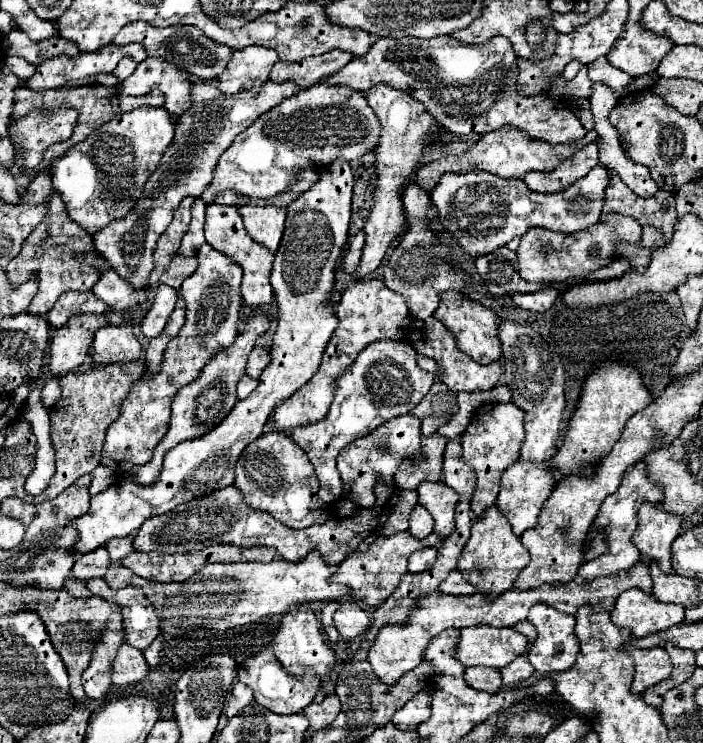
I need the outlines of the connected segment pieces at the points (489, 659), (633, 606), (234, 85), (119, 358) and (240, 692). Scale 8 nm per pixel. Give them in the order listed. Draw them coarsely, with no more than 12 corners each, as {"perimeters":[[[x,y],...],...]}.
{"perimeters":[[[463,628],[455,658],[463,666],[503,668],[525,654],[513,628]],[[633,588],[611,622],[645,638],[681,624],[685,610]],[[271,48],[235,50],[217,76],[225,96],[263,84],[279,56]],[[133,322],[101,328],[93,342],[95,364],[137,360],[141,344]],[[235,682],[225,714],[233,718],[253,702],[253,692]]]}

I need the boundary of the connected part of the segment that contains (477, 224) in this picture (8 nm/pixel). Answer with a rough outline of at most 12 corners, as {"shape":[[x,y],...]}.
{"shape":[[601,164],[557,194],[489,172],[443,174],[429,192],[471,258],[533,226],[597,224]]}

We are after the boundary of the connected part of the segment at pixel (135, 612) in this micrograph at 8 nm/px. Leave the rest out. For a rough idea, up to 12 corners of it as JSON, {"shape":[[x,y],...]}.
{"shape":[[87,580],[91,594],[123,610],[123,640],[145,650],[161,634],[155,608],[141,588],[111,590]]}

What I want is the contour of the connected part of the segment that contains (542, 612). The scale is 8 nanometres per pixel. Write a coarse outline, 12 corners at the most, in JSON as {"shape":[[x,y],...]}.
{"shape":[[535,604],[527,660],[539,674],[573,668],[575,616]]}

